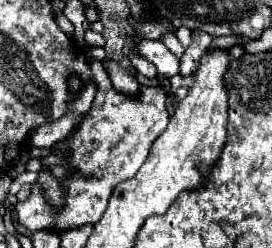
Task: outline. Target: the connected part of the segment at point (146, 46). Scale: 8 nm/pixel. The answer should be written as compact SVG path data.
M142 40L140 54L156 66L160 75L172 77L179 73L179 59L160 40Z

